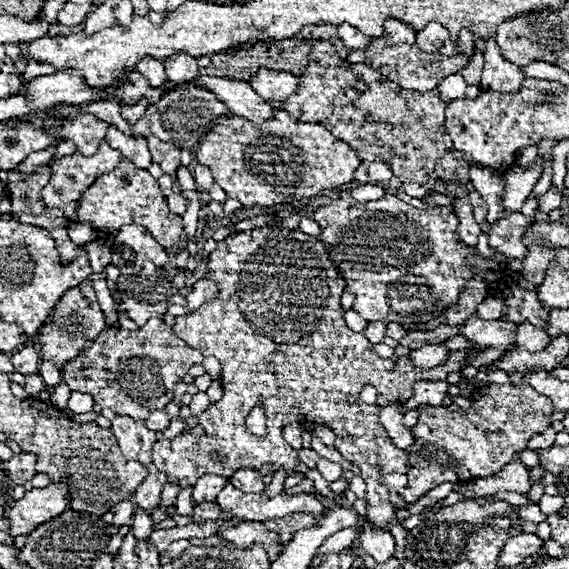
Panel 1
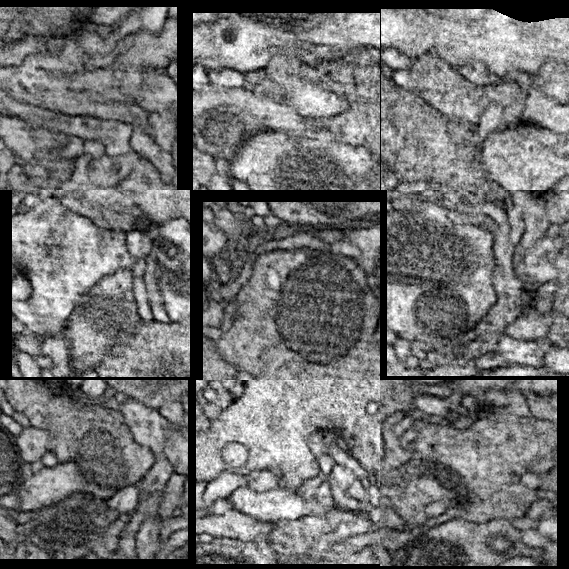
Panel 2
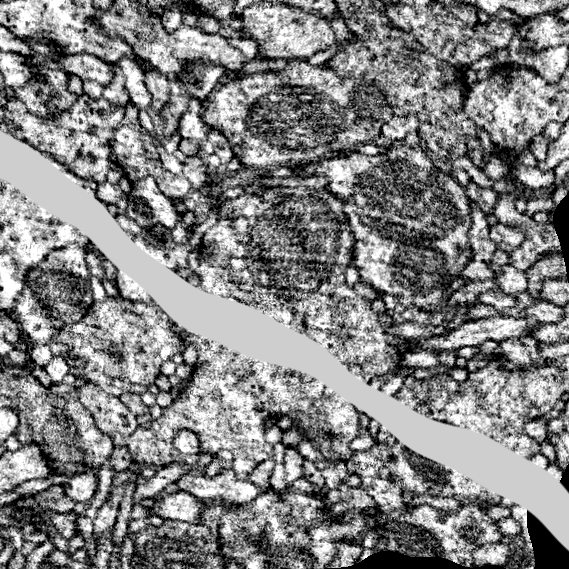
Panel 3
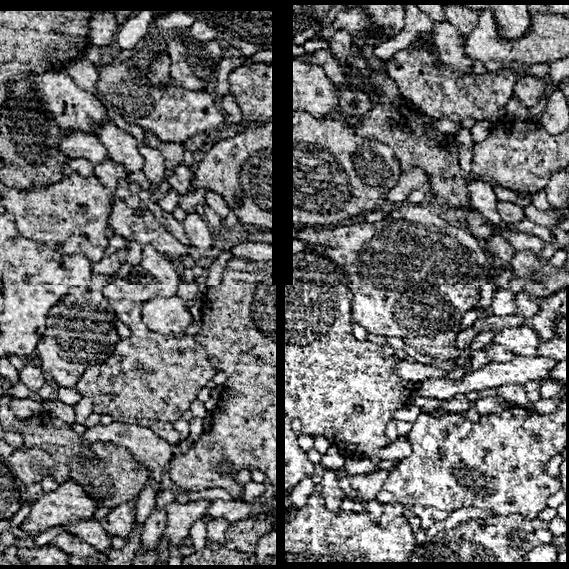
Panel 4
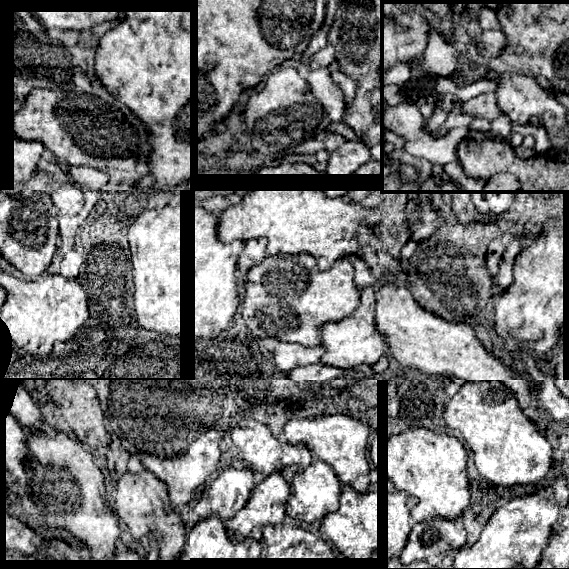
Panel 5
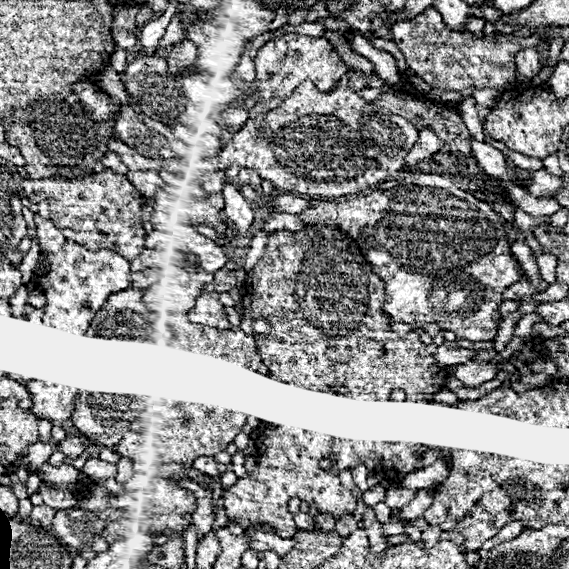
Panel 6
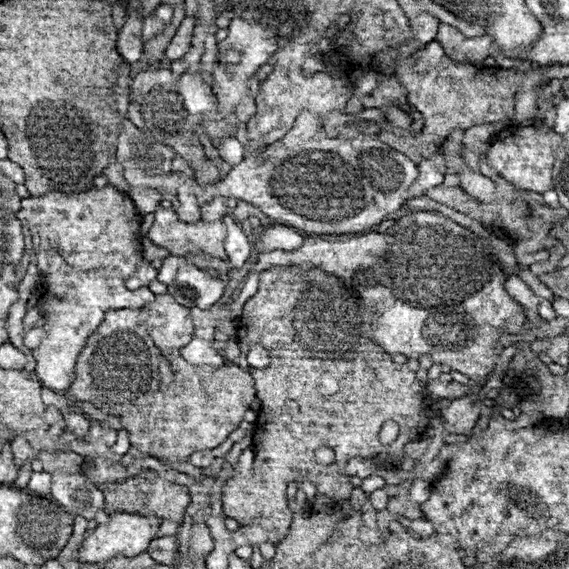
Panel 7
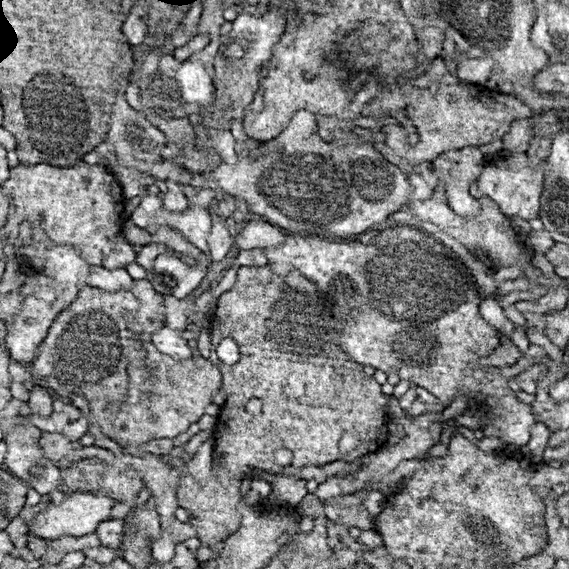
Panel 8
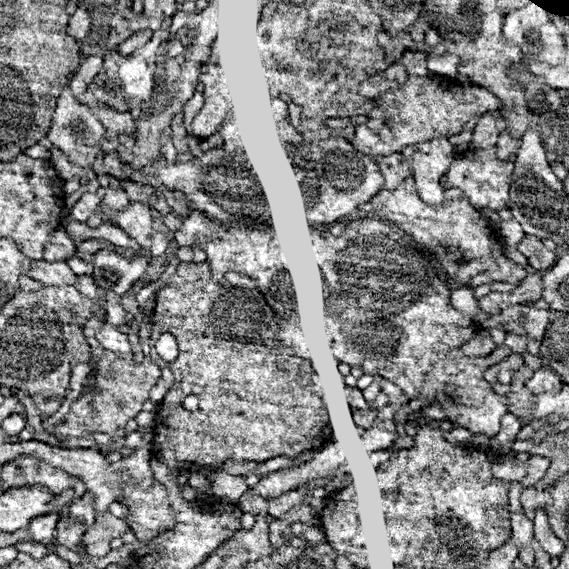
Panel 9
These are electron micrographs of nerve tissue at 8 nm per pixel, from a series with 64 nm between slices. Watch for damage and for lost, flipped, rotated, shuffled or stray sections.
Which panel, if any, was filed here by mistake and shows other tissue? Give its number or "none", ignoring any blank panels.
5

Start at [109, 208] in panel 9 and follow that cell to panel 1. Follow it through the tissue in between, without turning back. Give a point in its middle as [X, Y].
[132, 114]

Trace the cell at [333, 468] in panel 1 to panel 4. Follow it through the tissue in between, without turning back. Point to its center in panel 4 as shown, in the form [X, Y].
[334, 496]

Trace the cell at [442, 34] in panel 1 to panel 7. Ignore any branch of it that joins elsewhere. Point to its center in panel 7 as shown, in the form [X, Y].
[449, 37]

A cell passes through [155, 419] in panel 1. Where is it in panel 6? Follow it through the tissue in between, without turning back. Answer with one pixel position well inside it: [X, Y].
[206, 465]

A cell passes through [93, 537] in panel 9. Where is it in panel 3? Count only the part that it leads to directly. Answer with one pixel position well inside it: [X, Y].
[224, 488]

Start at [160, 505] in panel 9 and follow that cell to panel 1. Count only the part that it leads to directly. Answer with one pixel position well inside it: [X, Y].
[278, 326]

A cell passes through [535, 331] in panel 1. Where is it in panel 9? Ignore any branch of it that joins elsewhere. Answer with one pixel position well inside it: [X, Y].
[544, 381]

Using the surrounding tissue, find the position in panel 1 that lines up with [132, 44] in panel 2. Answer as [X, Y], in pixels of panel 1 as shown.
[100, 43]

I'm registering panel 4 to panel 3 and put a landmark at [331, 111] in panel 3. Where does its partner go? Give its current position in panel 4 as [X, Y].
[337, 174]

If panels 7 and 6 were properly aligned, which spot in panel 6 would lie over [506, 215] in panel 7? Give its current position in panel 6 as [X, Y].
[508, 182]

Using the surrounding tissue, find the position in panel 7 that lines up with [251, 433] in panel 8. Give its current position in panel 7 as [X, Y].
[291, 435]

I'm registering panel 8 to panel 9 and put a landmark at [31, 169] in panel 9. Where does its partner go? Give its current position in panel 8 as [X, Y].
[89, 175]

